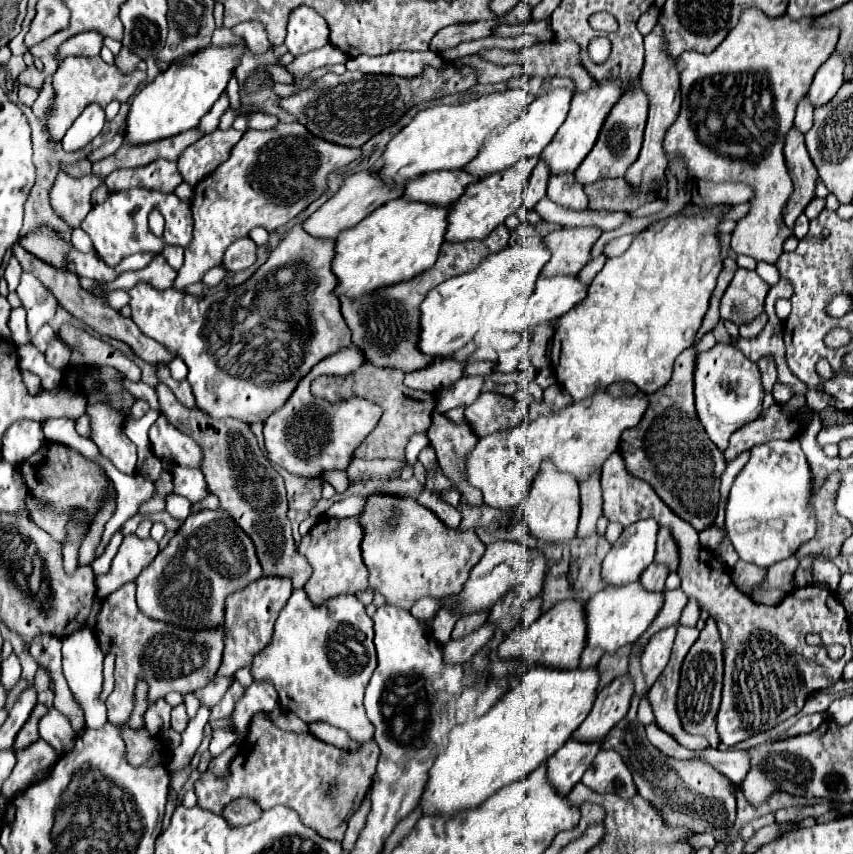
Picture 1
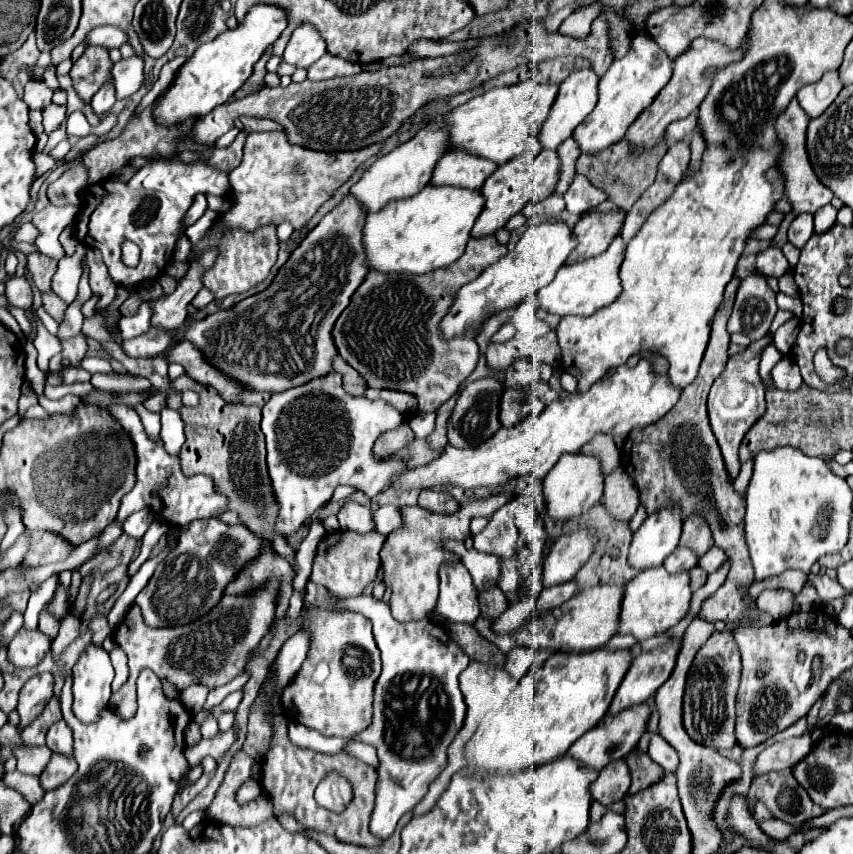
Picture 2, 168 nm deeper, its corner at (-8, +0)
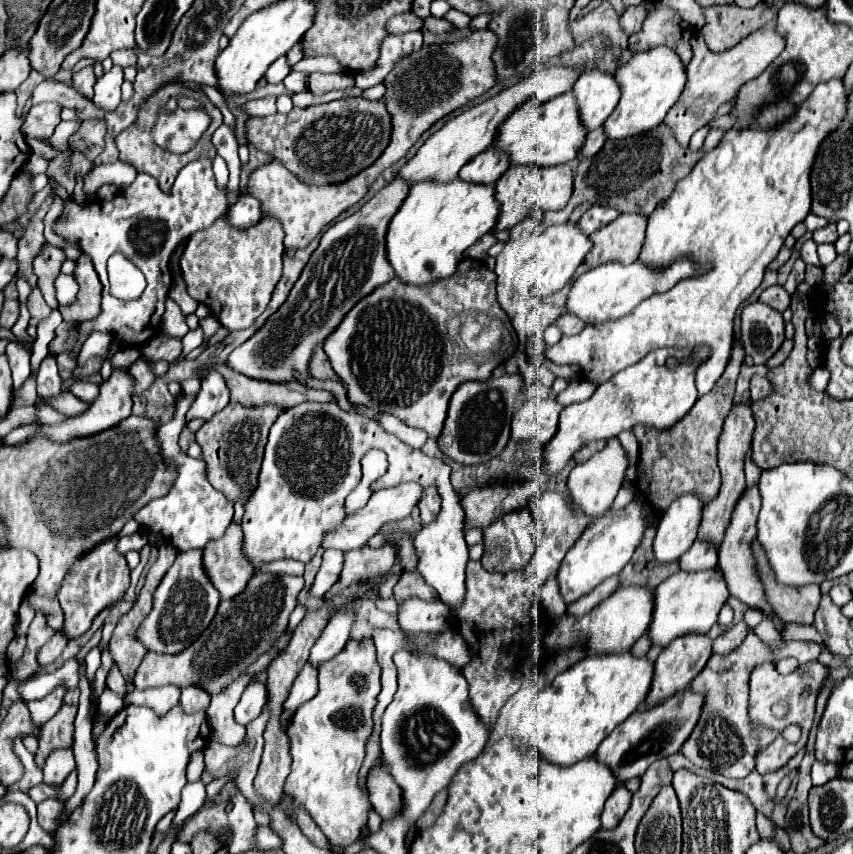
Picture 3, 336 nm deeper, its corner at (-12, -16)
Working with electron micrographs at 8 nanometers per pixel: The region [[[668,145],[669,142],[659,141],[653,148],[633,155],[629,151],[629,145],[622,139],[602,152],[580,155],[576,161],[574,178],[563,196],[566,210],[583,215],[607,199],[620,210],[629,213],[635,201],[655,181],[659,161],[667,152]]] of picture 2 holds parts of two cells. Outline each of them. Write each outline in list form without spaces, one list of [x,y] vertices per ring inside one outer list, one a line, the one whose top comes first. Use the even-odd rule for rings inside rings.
[[[622,139],[602,152],[580,155],[576,161],[576,173],[586,176],[595,189],[605,192],[607,200],[629,213],[635,201],[655,181],[659,161],[667,152],[668,145],[669,142],[659,141],[653,148],[633,155],[629,151],[629,145]]]
[[[575,173],[563,198],[568,212],[583,215],[603,203],[607,195],[602,190],[595,189],[586,176]]]

